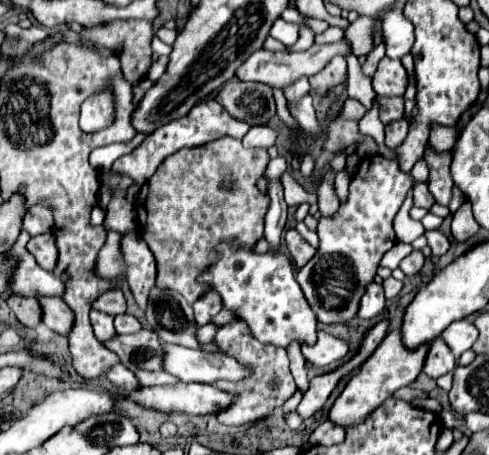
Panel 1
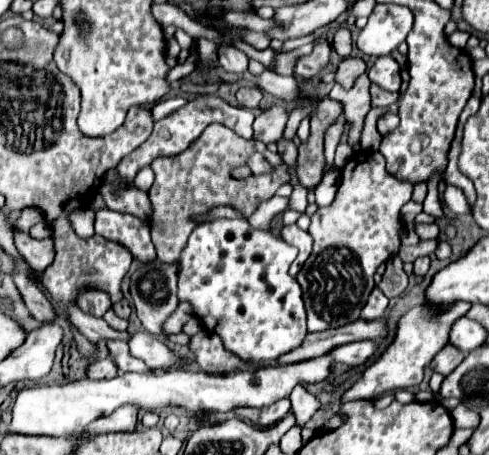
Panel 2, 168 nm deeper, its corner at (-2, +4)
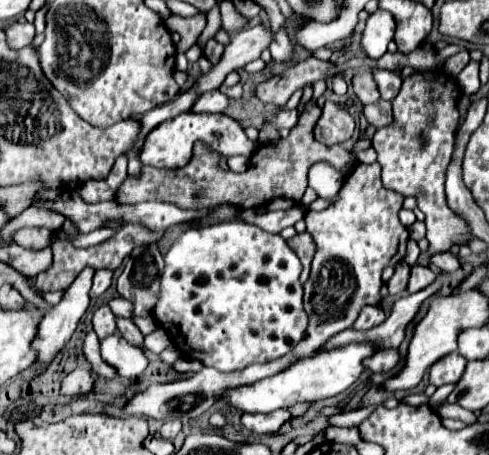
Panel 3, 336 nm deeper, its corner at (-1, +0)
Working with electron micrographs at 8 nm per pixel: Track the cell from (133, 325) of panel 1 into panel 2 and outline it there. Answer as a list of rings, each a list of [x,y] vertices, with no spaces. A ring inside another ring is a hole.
[[[111,309],[105,313],[105,317],[103,317],[113,329],[119,329],[119,331],[125,331],[127,327],[129,327],[129,321],[127,319],[121,319],[121,317],[117,317]]]

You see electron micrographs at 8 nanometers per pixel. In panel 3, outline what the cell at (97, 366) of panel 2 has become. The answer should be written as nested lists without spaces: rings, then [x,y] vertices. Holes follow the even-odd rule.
[[[76,369],[62,379],[60,393],[62,395],[86,395],[90,393],[92,383],[94,383],[92,373],[88,369]]]

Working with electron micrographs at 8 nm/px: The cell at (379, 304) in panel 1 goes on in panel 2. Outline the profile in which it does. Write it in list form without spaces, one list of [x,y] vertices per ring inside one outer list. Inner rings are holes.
[[[375,287],[369,295],[369,301],[367,305],[363,307],[361,311],[361,319],[367,319],[367,321],[373,321],[373,319],[381,319],[385,313],[387,313],[387,307],[389,307],[389,299],[381,293],[379,287]]]

